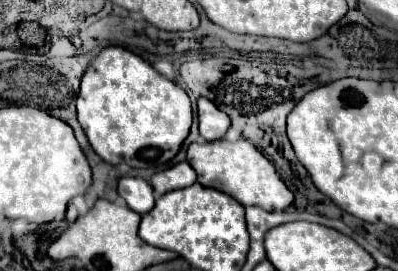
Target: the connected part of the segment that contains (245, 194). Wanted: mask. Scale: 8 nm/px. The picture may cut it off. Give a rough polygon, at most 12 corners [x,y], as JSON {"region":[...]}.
{"region":[[245,139],[187,149],[201,185],[245,207],[293,203],[277,169]]}

